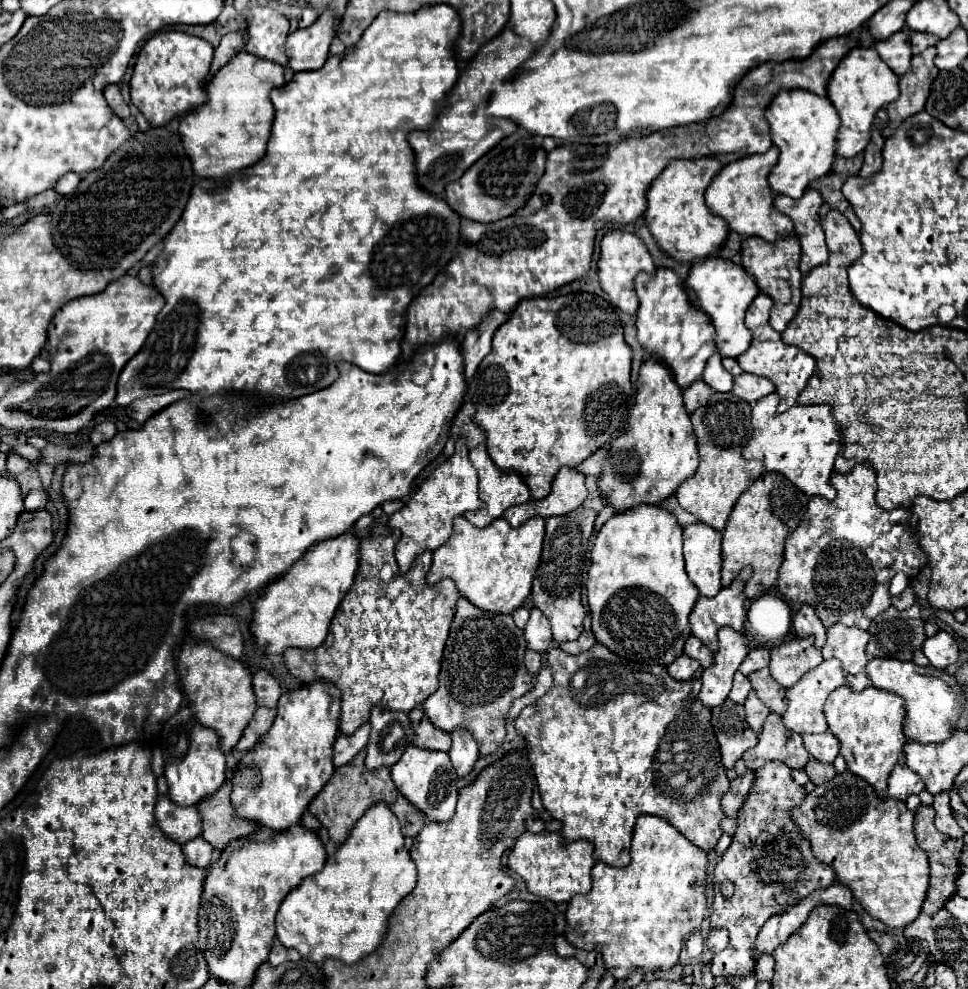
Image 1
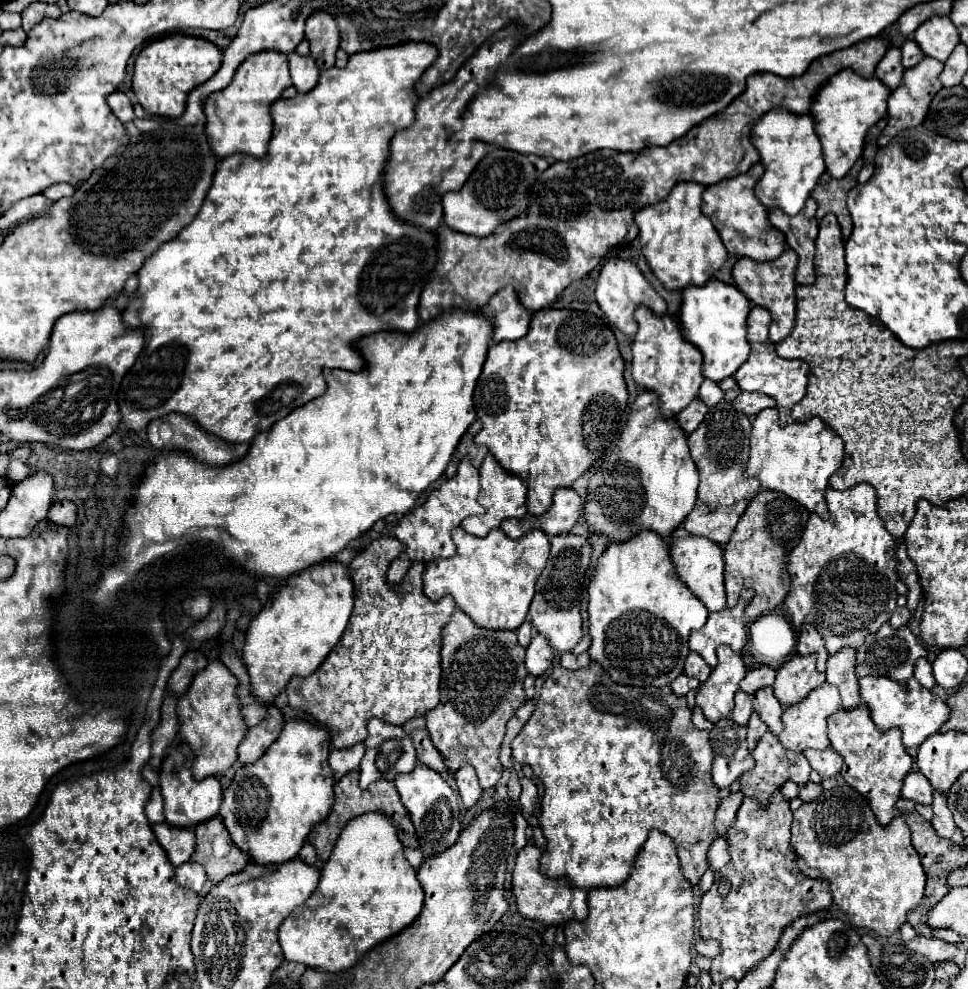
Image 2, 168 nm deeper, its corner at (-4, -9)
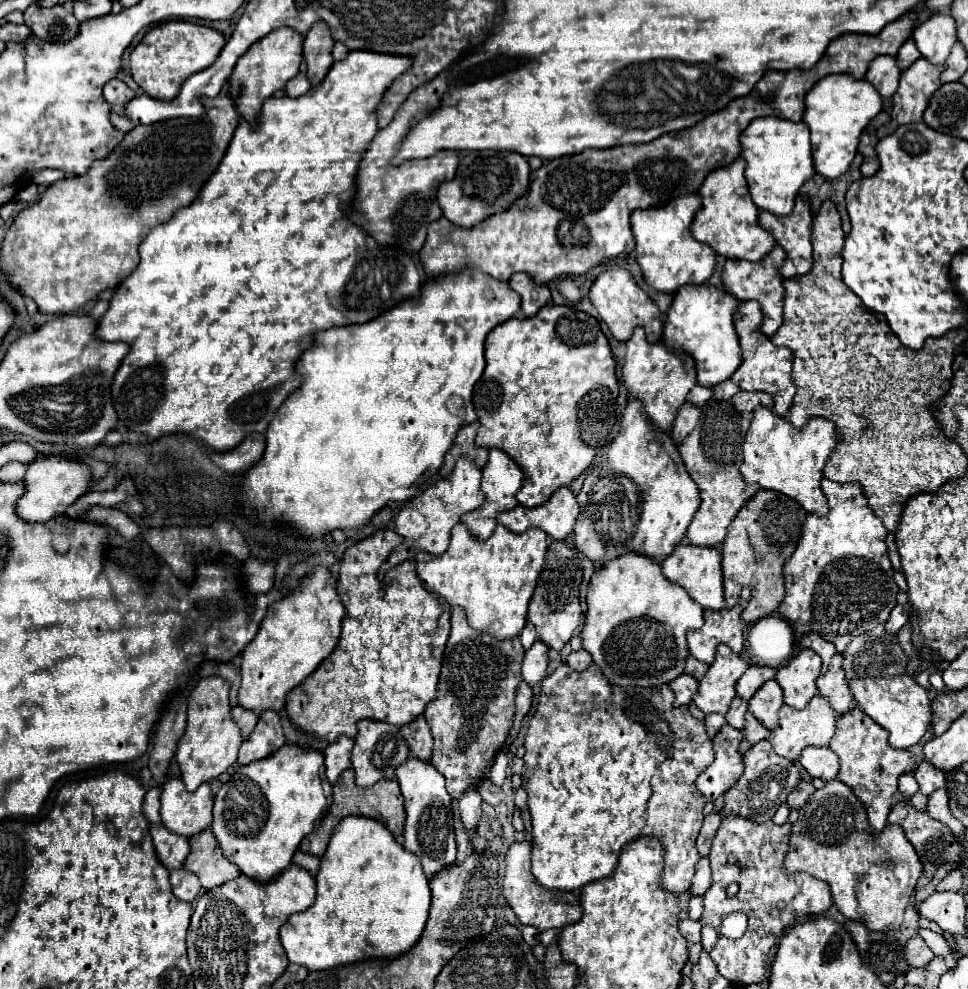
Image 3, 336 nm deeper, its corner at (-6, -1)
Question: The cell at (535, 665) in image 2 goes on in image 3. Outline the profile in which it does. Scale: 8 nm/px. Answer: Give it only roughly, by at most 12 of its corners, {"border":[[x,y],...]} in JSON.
{"border":[[536,641],[524,655],[522,677],[536,685],[546,677],[548,645]]}

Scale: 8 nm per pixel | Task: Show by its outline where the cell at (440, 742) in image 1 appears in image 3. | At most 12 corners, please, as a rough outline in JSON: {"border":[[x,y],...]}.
{"border":[[418,715],[400,727],[410,753],[422,761],[432,757],[432,733]]}

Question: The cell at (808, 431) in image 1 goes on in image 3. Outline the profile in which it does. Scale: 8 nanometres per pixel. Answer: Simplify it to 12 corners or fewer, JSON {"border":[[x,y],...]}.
{"border":[[758,407],[740,471],[826,515],[836,425]]}

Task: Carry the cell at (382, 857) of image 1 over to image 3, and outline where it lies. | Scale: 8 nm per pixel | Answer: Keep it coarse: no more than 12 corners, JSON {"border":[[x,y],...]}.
{"border":[[346,817],[316,901],[280,927],[308,971],[408,951],[430,909],[420,859]]}

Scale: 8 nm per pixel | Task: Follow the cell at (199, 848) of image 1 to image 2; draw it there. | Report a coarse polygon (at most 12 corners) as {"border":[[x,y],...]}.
{"border":[[196,863],[176,867],[176,883],[200,893],[206,873]]}

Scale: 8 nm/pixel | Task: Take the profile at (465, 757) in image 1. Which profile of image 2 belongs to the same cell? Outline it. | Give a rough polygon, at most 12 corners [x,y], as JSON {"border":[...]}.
{"border":[[462,767],[456,779],[464,807],[472,809],[482,795],[474,769]]}

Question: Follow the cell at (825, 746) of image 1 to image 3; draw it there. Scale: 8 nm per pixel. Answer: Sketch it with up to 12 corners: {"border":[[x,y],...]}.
{"border":[[806,747],[800,763],[810,777],[836,779],[836,753],[828,747]]}

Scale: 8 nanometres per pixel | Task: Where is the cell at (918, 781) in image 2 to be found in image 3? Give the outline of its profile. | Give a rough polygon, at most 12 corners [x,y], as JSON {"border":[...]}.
{"border":[[922,761],[914,777],[924,795],[946,783],[944,771]]}

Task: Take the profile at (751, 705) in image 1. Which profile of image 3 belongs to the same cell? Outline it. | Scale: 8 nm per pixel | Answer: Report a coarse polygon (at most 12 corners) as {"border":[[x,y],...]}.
{"border":[[746,713],[744,739],[740,753],[754,743],[766,739],[770,731],[752,715]]}

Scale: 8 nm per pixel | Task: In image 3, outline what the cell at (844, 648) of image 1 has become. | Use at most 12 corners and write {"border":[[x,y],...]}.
{"border":[[840,653],[816,681],[836,713],[854,707]]}

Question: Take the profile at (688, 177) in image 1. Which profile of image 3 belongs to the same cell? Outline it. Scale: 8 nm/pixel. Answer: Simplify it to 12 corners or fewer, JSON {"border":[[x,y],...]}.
{"border":[[700,193],[634,209],[646,281],[702,285],[716,253],[692,237]]}

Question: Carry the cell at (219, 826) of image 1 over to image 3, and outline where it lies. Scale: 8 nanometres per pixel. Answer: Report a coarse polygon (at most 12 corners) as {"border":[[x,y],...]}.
{"border":[[212,829],[190,839],[184,867],[212,889],[240,875]]}

